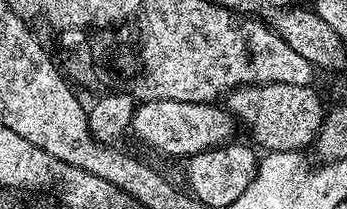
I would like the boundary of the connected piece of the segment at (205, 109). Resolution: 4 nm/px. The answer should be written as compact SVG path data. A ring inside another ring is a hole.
M150 97L136 107L131 134L145 146L167 154L171 160L188 160L192 154L226 145L235 130L235 120L224 105L209 102L184 102Z

